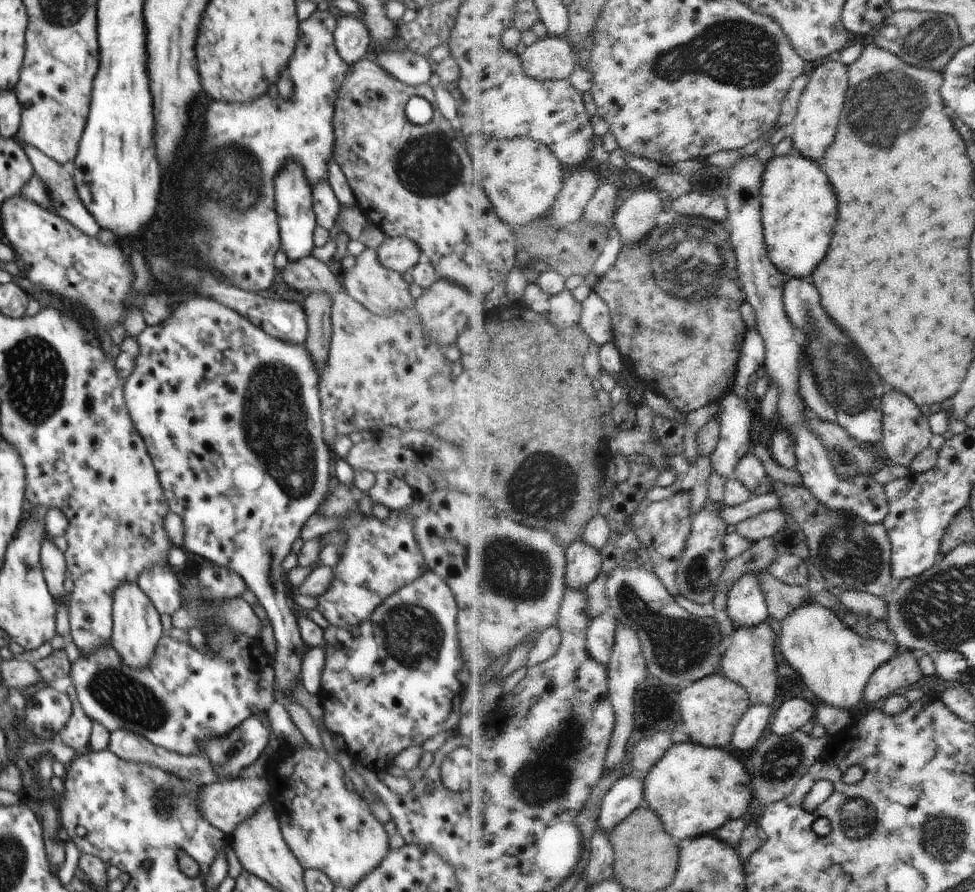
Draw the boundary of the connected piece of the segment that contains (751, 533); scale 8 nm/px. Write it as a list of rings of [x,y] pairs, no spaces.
[[[774,508],[758,514],[738,525],[738,532],[752,542],[762,542],[768,538],[776,537],[786,526],[788,514],[785,510]]]

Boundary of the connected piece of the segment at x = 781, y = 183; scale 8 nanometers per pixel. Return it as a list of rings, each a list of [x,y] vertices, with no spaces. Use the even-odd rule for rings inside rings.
[[[795,153],[768,163],[763,186],[763,221],[770,258],[785,274],[804,278],[828,256],[840,218],[840,200],[821,162]]]

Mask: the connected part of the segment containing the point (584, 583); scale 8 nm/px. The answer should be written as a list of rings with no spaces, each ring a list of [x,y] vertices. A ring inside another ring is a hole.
[[[580,536],[567,550],[568,562],[568,589],[589,590],[603,572],[602,552],[590,546],[584,536]]]

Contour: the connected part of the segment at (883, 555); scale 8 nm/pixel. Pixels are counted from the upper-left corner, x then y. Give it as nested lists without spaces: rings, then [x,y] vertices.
[[[785,484],[782,488],[775,490],[778,496],[782,496],[782,507],[788,509],[796,516],[804,532],[808,534],[808,543],[811,547],[813,563],[822,572],[830,585],[836,586],[843,591],[866,591],[874,595],[884,597],[890,584],[894,581],[893,576],[893,541],[890,537],[886,524],[870,524],[862,516],[854,516],[852,512],[830,512],[828,504],[822,504],[820,498],[803,485],[794,486]]]

